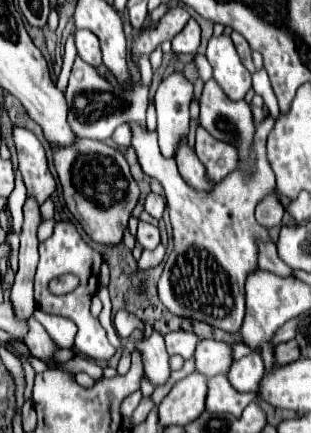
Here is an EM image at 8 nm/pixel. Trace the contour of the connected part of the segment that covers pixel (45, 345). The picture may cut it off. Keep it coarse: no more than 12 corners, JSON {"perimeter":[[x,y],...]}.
{"perimeter":[[34,317],[28,319],[24,343],[50,367],[56,345]]}

